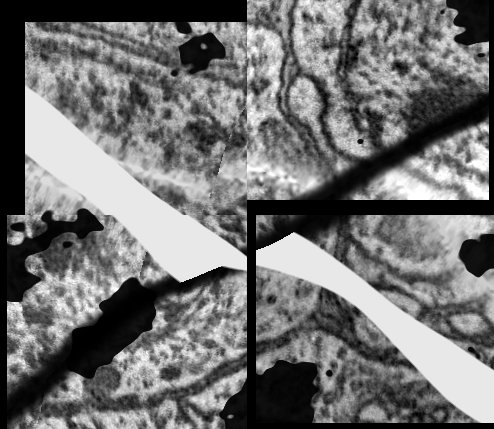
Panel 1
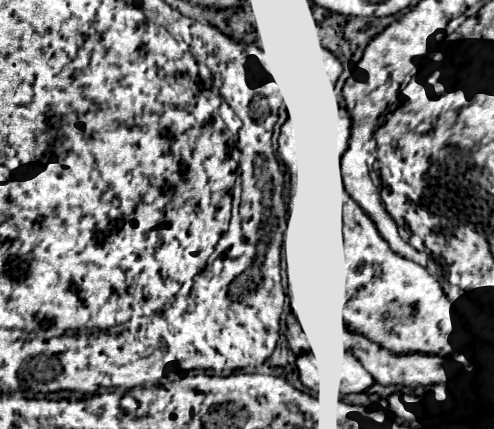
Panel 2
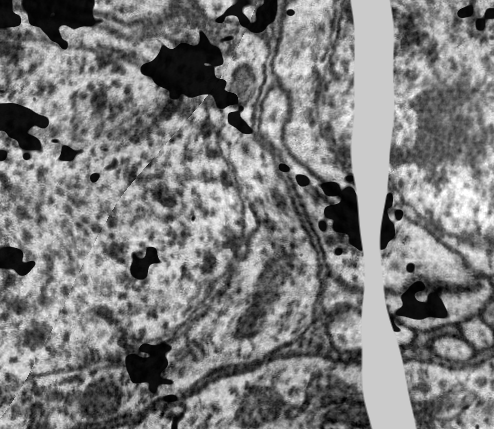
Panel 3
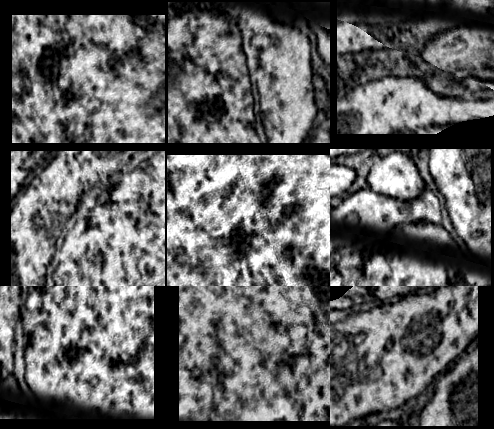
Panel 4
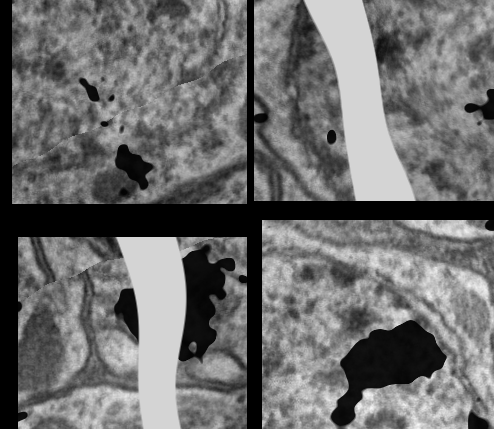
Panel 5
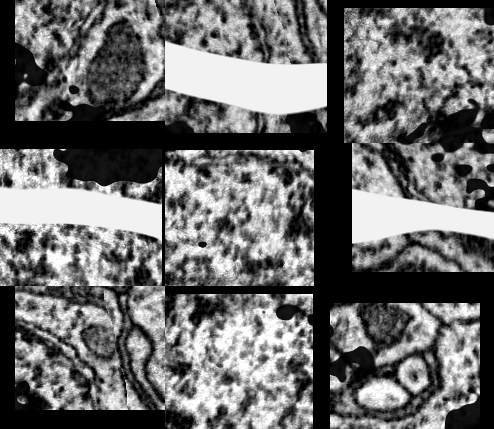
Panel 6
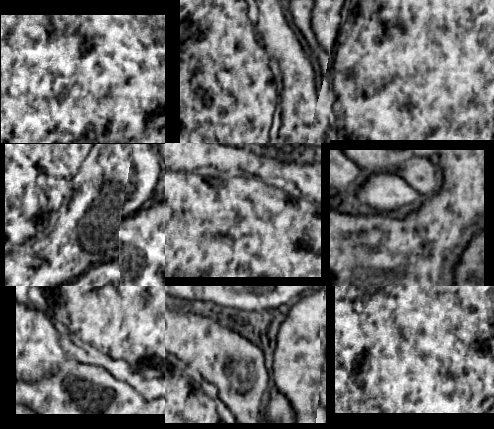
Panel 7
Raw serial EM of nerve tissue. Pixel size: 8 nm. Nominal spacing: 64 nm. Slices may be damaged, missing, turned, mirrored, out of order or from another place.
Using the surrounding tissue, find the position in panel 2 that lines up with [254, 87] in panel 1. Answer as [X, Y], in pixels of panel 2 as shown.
[254, 112]

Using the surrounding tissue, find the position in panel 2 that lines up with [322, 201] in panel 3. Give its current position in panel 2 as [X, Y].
[357, 231]

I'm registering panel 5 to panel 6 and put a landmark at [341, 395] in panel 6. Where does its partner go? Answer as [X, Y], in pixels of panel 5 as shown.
[132, 371]

